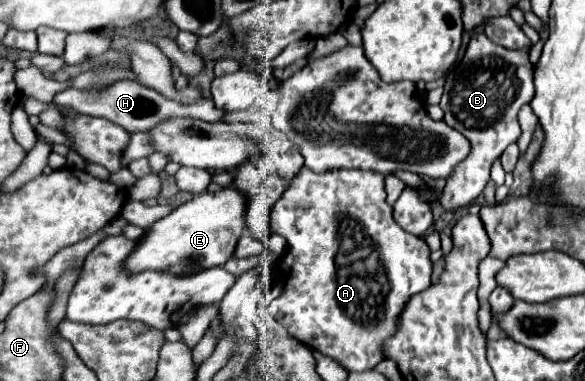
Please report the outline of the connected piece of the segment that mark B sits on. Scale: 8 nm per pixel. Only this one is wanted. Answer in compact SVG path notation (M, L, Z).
M472 34L464 58L446 74L446 84L444 84L444 94L440 108L444 110L444 122L464 134L472 142L472 152L470 156L452 172L452 176L446 180L446 186L440 194L440 204L444 212L454 212L458 208L468 206L472 200L476 200L486 184L490 182L490 166L492 162L506 150L508 144L516 142L520 136L520 126L518 126L518 110L528 104L534 98L534 68L532 62L528 60L528 50L530 48L520 48L520 50L510 50L504 46L498 46L490 42L484 34Z

